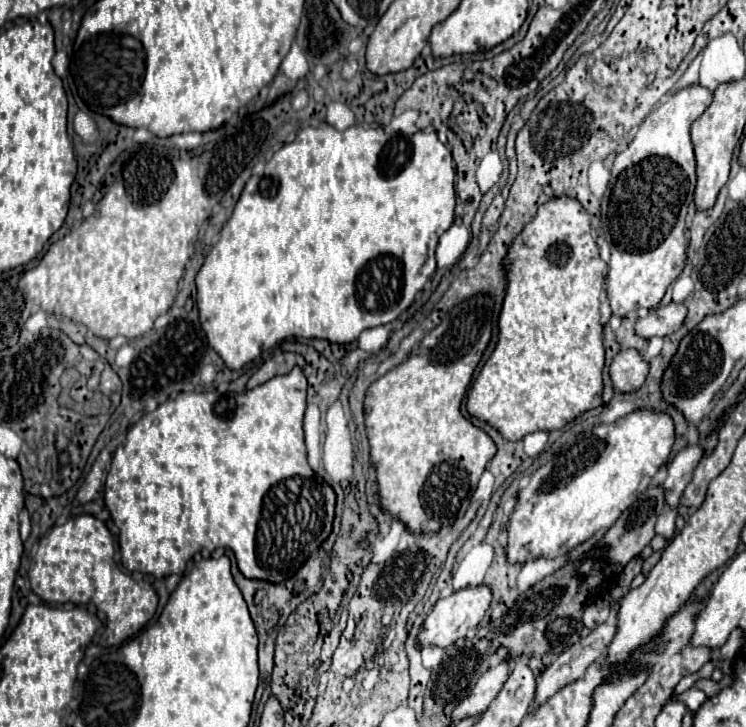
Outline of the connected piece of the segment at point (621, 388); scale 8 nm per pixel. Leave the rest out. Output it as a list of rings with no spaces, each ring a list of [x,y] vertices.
[[[636,349],[620,351],[610,363],[610,381],[616,393],[634,393],[648,375],[648,363]]]

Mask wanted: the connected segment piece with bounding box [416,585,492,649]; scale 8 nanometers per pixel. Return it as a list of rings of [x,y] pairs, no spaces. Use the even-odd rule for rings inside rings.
[[[478,585],[478,587],[472,587],[472,589],[470,587],[460,589],[460,591],[454,591],[446,599],[438,599],[432,613],[426,615],[426,619],[424,619],[422,627],[420,627],[420,633],[416,637],[416,645],[420,649],[422,647],[442,647],[442,649],[450,647],[456,639],[466,637],[468,629],[474,629],[482,621],[490,601],[492,601],[492,593],[490,593],[490,589],[486,585]]]

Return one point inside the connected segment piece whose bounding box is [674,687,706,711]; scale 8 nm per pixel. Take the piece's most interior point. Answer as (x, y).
(693, 698)

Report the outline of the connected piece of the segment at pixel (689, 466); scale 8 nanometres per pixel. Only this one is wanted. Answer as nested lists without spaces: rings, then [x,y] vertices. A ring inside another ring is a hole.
[[[694,445],[694,447],[682,449],[674,457],[674,461],[668,465],[668,475],[666,475],[664,483],[662,483],[668,507],[674,507],[674,509],[678,507],[680,497],[682,497],[686,485],[690,483],[694,467],[698,465],[700,459],[702,459],[702,447]]]

